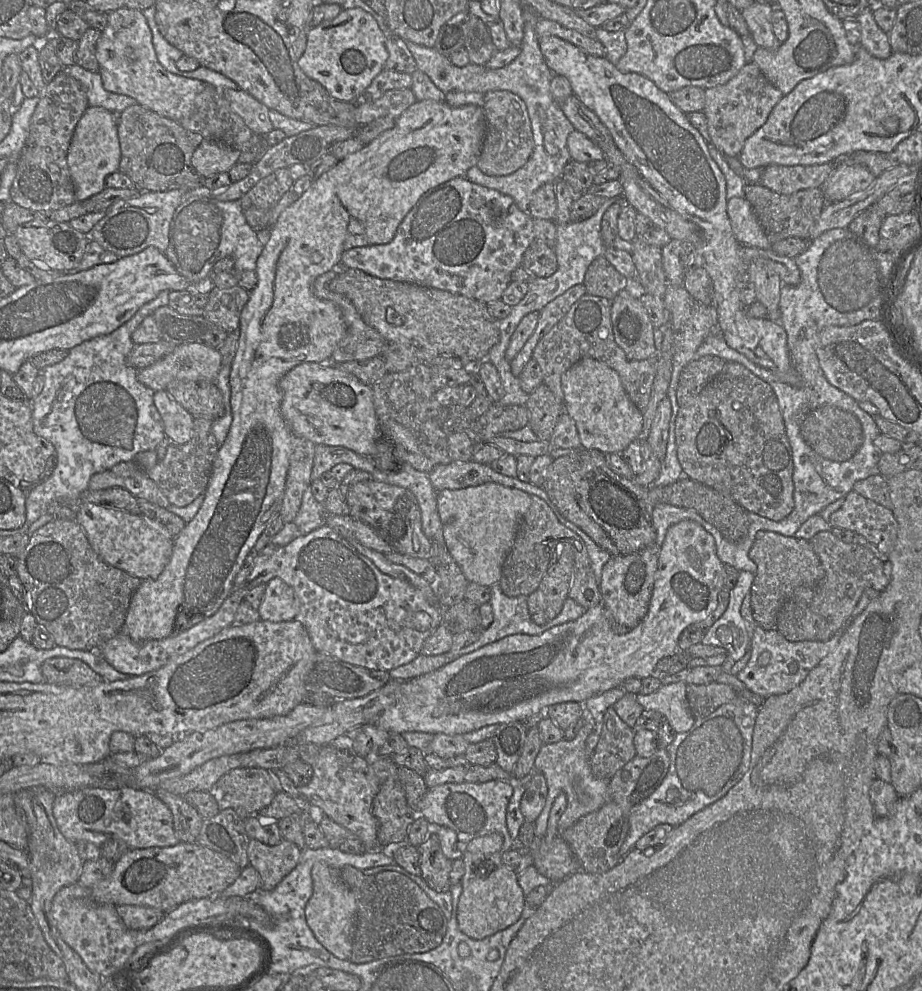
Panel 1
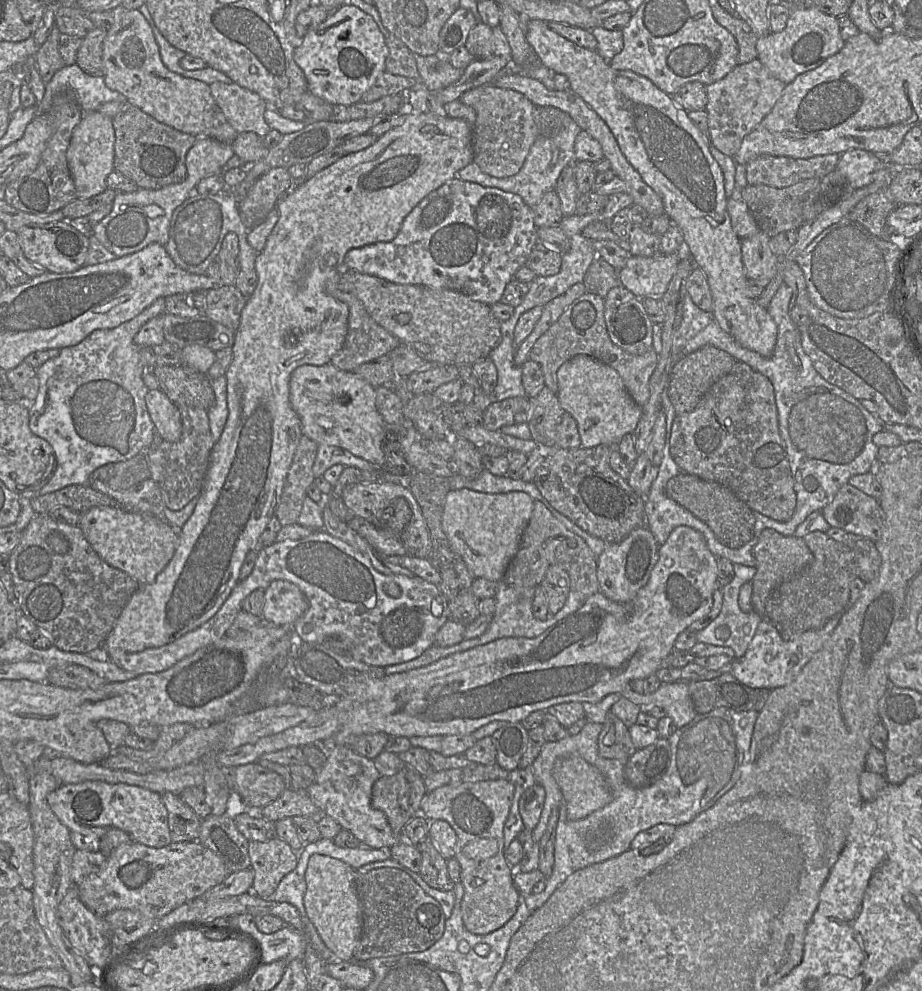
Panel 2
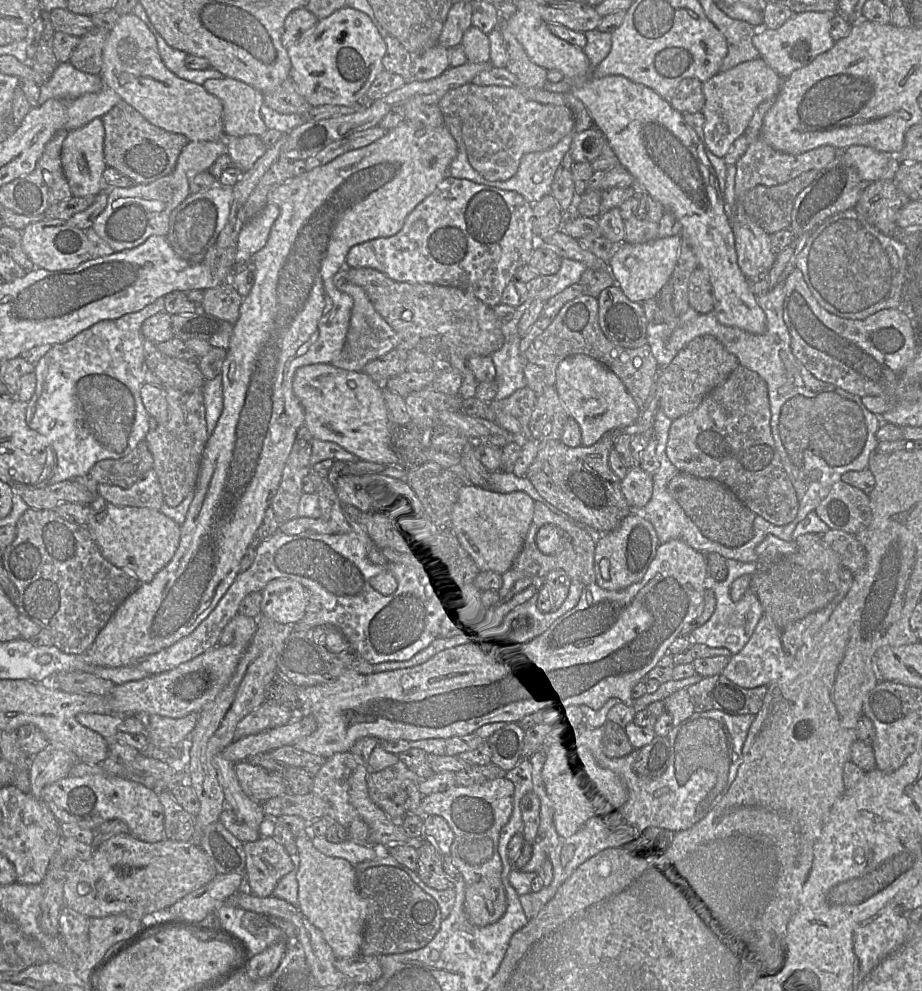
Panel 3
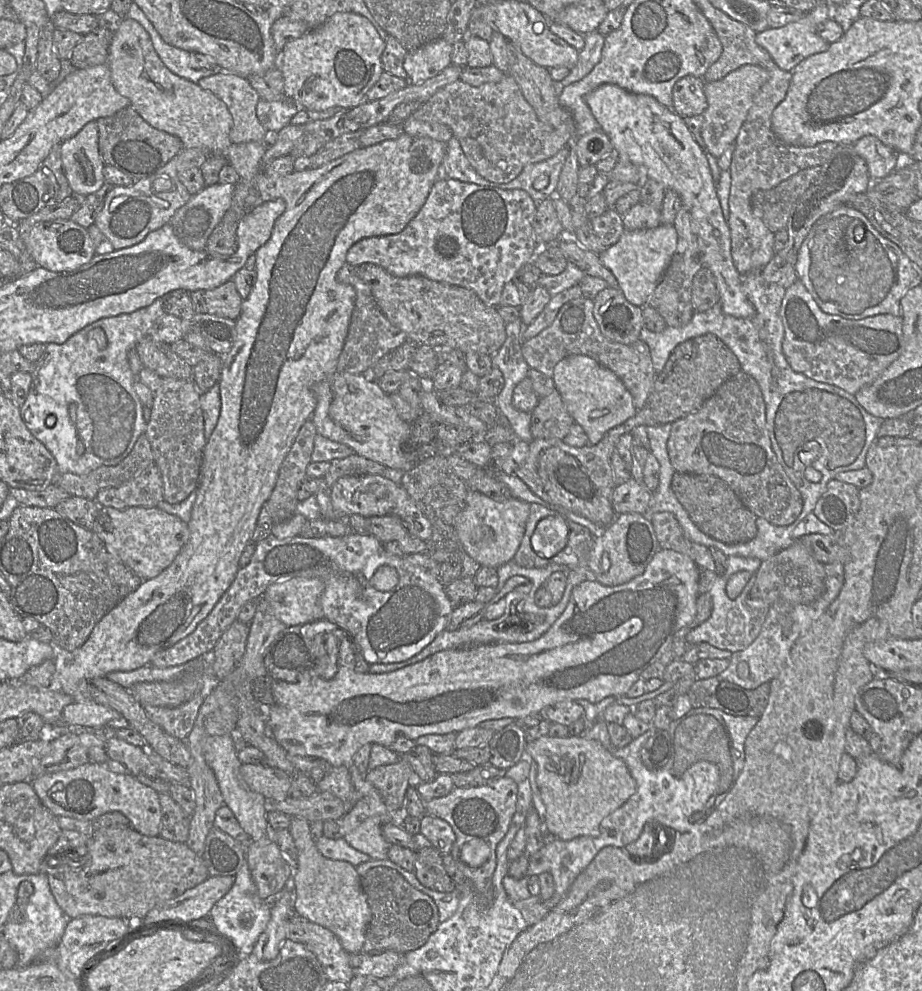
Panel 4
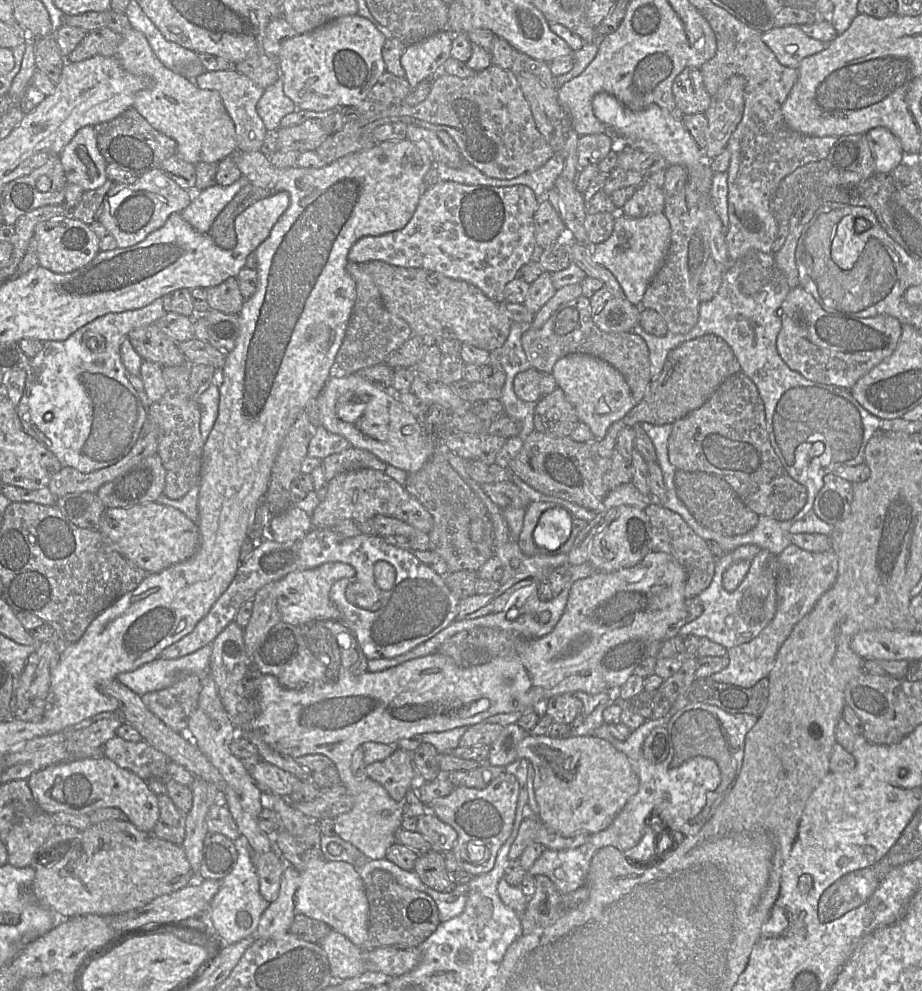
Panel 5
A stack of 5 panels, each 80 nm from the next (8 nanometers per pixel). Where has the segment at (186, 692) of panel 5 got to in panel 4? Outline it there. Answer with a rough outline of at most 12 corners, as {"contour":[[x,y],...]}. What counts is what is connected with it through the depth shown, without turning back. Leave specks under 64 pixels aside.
{"contour":[[202,696],[176,707],[143,706],[166,733],[186,740]]}

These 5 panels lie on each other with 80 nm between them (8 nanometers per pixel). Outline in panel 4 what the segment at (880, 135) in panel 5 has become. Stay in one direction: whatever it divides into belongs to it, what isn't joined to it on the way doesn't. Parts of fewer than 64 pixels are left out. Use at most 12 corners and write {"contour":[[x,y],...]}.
{"contour":[[876,136],[854,143],[873,181],[898,168],[899,152]]}

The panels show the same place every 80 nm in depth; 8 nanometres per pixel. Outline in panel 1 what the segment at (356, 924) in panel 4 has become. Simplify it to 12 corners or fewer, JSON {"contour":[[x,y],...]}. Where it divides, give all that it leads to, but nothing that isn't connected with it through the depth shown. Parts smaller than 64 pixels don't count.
{"contour":[[311,870],[306,922],[316,939],[349,960],[357,904],[340,870]]}

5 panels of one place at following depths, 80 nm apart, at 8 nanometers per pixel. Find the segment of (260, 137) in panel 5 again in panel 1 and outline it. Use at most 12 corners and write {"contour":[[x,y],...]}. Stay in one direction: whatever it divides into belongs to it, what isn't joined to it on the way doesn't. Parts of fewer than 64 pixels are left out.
{"contour":[[241,89],[222,91],[254,134],[274,129],[270,109]]}

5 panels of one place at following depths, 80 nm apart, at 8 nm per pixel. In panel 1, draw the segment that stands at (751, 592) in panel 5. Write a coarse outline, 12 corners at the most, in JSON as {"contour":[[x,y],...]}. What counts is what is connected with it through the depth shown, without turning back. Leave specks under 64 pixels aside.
{"contour":[[740,571],[727,609],[701,641],[723,647],[723,671],[749,649],[750,636],[741,615],[755,575]]}

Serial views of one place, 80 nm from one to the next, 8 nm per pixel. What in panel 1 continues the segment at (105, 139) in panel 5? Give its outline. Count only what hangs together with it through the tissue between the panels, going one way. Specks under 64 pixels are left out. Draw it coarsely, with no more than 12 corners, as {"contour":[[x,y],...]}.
{"contour":[[139,104],[117,115],[118,171],[195,193],[204,139]]}

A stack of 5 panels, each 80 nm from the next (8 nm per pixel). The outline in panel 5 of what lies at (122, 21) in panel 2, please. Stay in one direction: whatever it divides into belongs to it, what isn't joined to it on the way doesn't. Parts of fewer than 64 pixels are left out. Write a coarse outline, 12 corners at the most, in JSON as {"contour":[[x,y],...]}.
{"contour":[[132,27],[116,57],[133,107],[191,164],[237,151],[217,91],[167,69]]}

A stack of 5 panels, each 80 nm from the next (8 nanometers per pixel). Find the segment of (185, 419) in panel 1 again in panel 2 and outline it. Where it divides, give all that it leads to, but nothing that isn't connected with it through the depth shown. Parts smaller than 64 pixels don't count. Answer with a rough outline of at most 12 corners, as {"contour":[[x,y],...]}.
{"contour":[[161,389],[145,402],[156,433],[169,442],[182,434],[178,407]]}

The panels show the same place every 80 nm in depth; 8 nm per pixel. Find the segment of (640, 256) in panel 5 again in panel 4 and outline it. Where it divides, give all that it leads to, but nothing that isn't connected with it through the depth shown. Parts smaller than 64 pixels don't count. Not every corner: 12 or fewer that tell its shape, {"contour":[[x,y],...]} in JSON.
{"contour":[[674,224],[626,230],[599,255],[643,307],[671,262]]}

